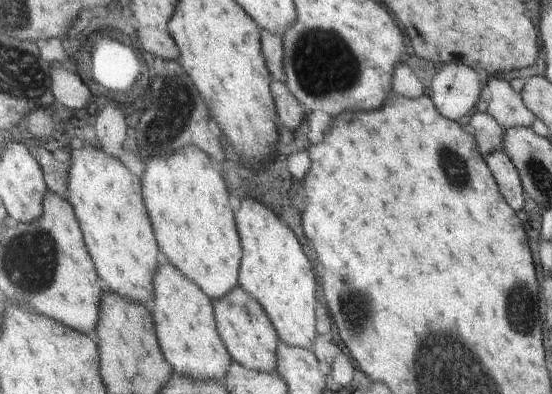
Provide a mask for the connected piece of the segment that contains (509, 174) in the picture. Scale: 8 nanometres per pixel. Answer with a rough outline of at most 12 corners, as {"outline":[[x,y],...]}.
{"outline":[[503,149],[486,154],[501,194],[514,211],[527,197],[518,170]]}

